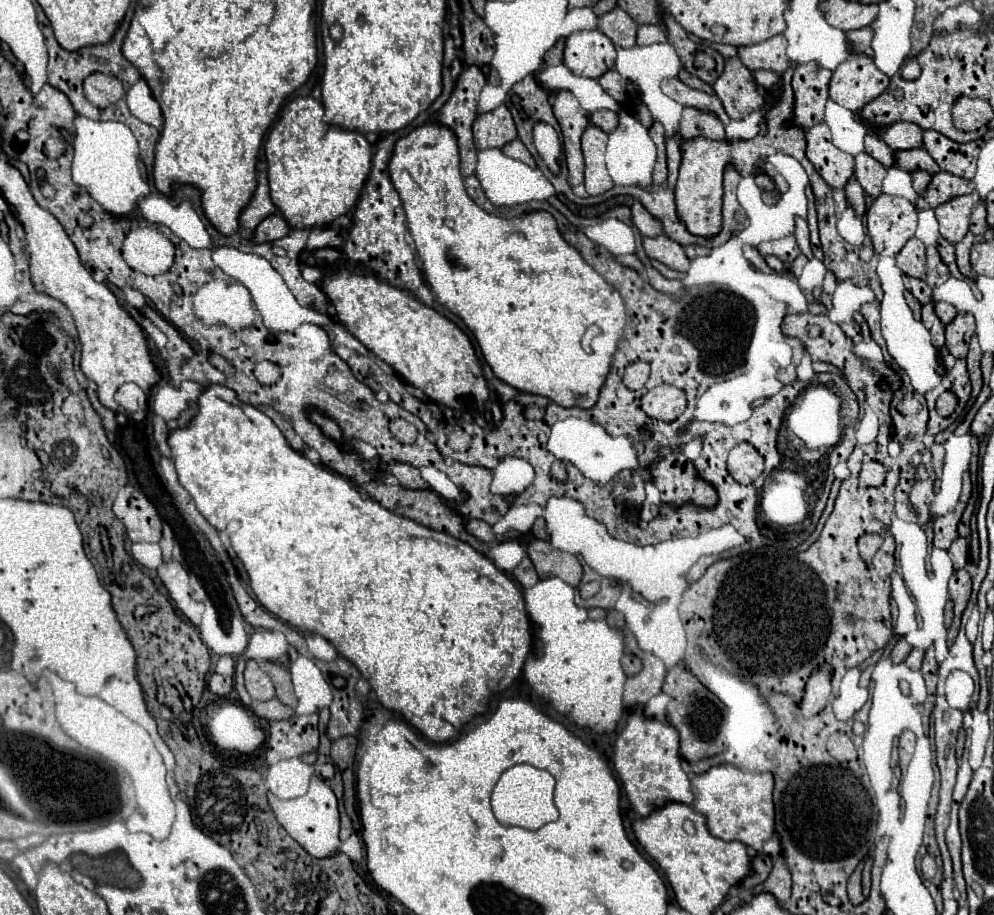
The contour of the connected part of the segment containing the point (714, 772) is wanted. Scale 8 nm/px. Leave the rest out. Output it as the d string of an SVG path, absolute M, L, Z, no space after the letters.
M731 764L711 766L703 774L691 776L691 792L693 802L689 804L693 810L705 816L705 824L711 836L721 840L739 840L745 846L755 848L757 852L763 850L763 842L773 836L775 812L773 812L773 774L753 774L743 772Z

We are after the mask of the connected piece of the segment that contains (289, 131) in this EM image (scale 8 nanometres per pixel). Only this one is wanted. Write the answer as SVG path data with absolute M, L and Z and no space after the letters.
M311 96L293 98L265 140L271 198L291 228L327 226L359 198L371 170L371 144L361 132L323 122L323 104Z

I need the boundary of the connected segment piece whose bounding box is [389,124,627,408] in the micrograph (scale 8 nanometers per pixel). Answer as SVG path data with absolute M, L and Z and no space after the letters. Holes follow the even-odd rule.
M425 124L425 126L417 128L417 130L413 130L409 136L397 140L395 154L393 154L391 162L389 162L389 176L391 176L391 182L395 184L395 190L401 196L401 202L403 202L403 208L405 208L405 214L407 214L407 228L409 228L409 234L413 236L413 242L417 246L417 254L419 254L419 258L423 262L425 280L433 288L439 304L445 306L447 310L451 310L453 314L457 314L465 322L465 326L471 330L471 334L473 334L477 344L479 344L479 348L481 348L481 354L483 354L485 362L491 366L491 370L495 372L495 376L499 380L507 382L509 386L521 390L521 392L547 396L553 402L557 402L559 406L565 406L565 408L571 408L571 406L591 408L597 402L599 390L601 390L601 386L603 386L607 374L609 374L611 356L617 350L619 340L623 338L623 328L625 328L625 322L627 322L627 310L625 310L625 304L623 304L621 294L611 284L607 284L581 258L581 254L575 248L571 248L563 240L563 236L557 230L555 218L549 212L531 212L531 214L527 214L523 218L511 218L511 220L507 220L507 218L501 218L501 216L491 216L483 208L479 208L467 196L465 186L463 186L463 178L459 174L459 148L457 148L457 138L455 138L455 134L449 128L445 128L441 124ZM589 328L590 330L593 329L593 332L601 332L601 336L595 338L595 342L593 342L593 354L587 354L581 348L581 336Z

